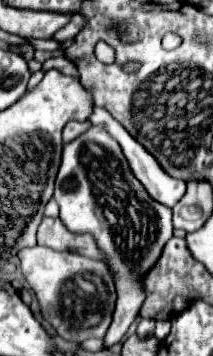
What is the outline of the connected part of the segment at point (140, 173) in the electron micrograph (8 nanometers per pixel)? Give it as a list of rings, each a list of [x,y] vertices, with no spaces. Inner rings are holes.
[[[96,106],[94,112],[92,112],[92,116],[90,116],[90,122],[92,122],[92,124],[102,124],[102,126],[108,130],[108,134],[120,144],[120,148],[122,148],[122,152],[124,152],[124,156],[126,156],[126,160],[128,160],[132,172],[134,172],[136,178],[142,182],[142,186],[144,186],[146,192],[152,196],[152,200],[156,200],[156,202],[160,202],[160,204],[164,204],[164,206],[170,208],[173,208],[176,203],[179,202],[180,196],[182,196],[184,190],[186,190],[186,182],[180,180],[180,178],[168,176],[168,174],[164,172],[164,168],[160,168],[158,160],[156,160],[144,146],[140,146],[140,144],[128,134],[128,130],[122,128],[122,124],[120,124],[118,120],[114,120],[104,108],[98,108],[98,106]]]

